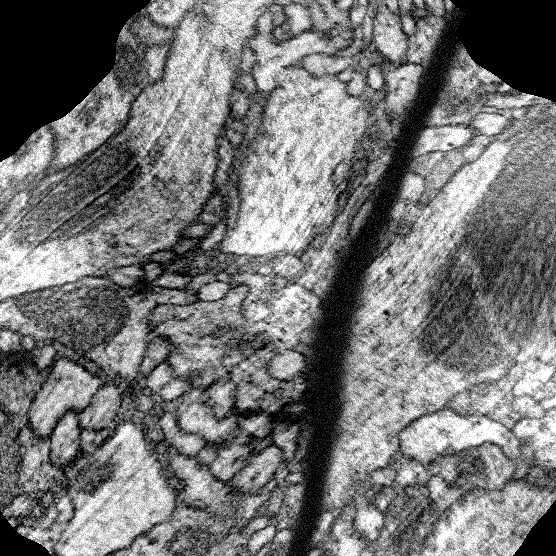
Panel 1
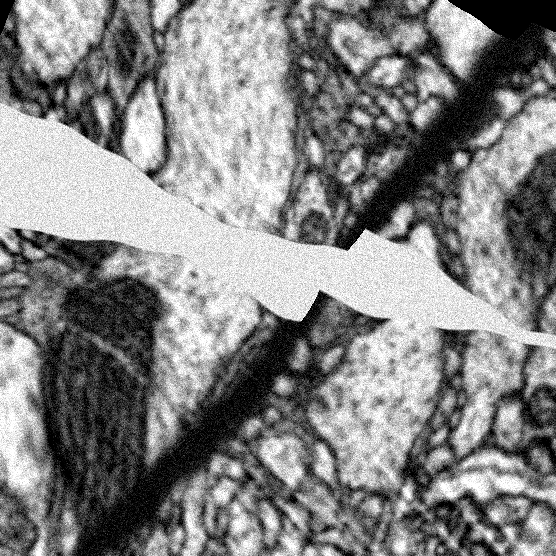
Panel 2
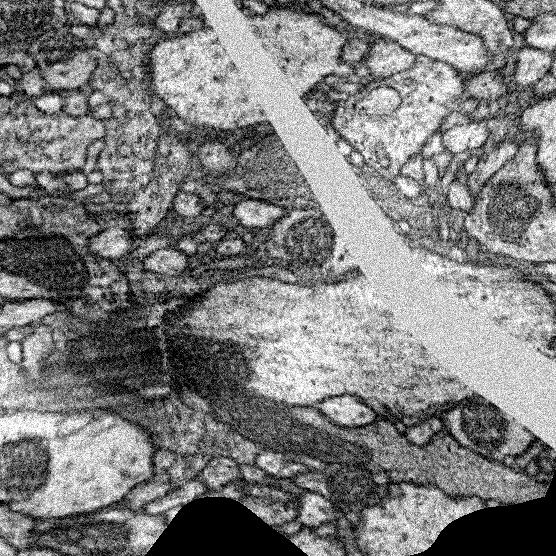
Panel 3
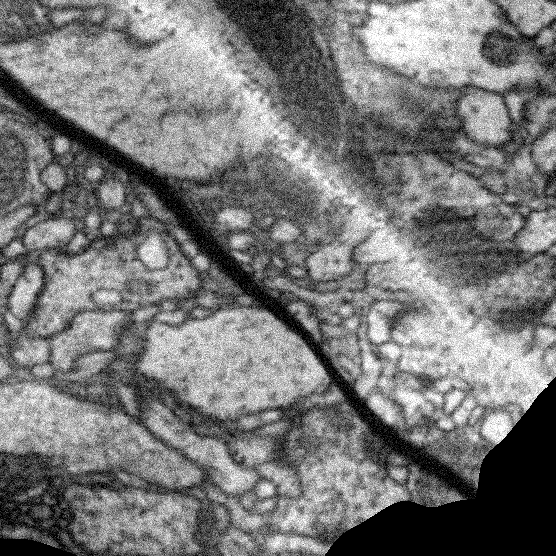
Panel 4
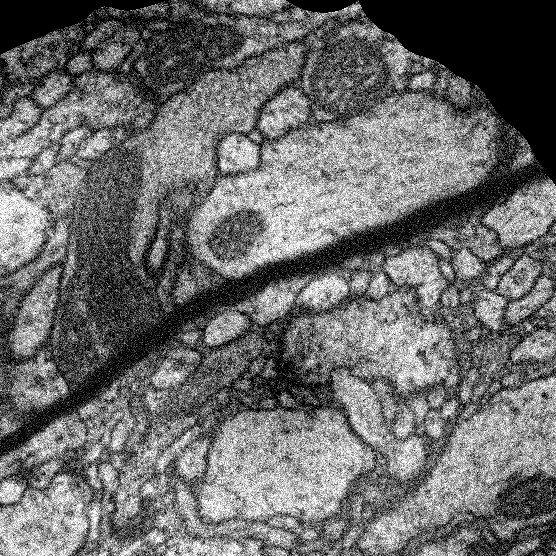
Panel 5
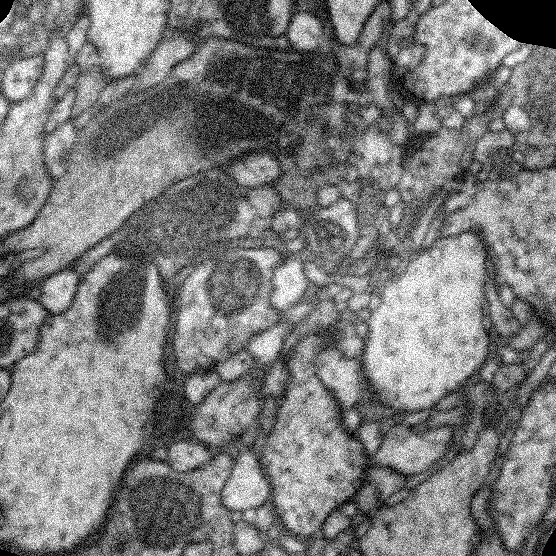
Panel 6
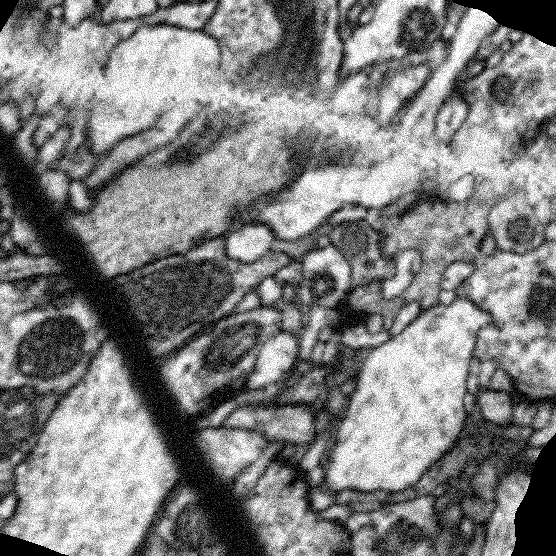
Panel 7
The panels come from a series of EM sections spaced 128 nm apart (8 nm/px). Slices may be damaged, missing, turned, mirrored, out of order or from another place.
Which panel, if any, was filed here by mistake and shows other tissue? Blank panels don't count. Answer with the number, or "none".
none

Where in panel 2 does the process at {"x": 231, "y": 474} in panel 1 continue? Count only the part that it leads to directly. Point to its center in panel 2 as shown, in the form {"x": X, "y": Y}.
{"x": 388, "y": 72}

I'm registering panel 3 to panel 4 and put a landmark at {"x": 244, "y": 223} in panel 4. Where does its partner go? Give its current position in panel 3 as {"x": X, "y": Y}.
{"x": 229, "y": 260}

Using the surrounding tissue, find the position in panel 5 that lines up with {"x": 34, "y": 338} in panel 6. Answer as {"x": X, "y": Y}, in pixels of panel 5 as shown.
{"x": 297, "y": 139}

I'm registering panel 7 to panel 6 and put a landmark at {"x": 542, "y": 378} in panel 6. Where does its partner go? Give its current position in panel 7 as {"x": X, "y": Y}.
{"x": 518, "y": 443}

